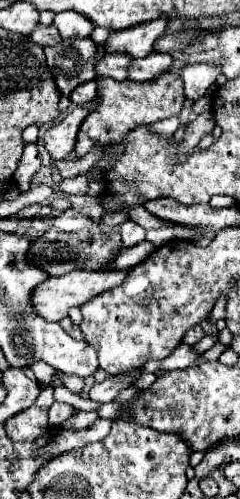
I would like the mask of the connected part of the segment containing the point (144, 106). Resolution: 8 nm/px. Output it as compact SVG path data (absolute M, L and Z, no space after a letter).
M164 73L154 81L114 81L114 79L96 79L98 85L98 97L88 113L88 117L82 121L76 141L76 153L78 157L86 155L96 145L108 145L114 141L120 141L130 129L142 123L154 123L160 119L166 119L170 115L178 115L182 101L184 101L184 87L182 79L174 73Z

